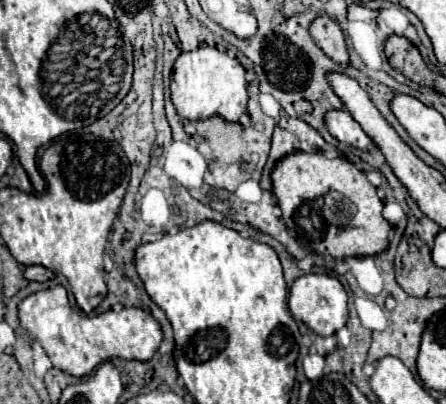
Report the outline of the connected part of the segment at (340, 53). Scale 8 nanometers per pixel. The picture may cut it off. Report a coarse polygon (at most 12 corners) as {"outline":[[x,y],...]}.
{"outline":[[320,16],[312,38],[342,68],[350,66],[340,26]]}

